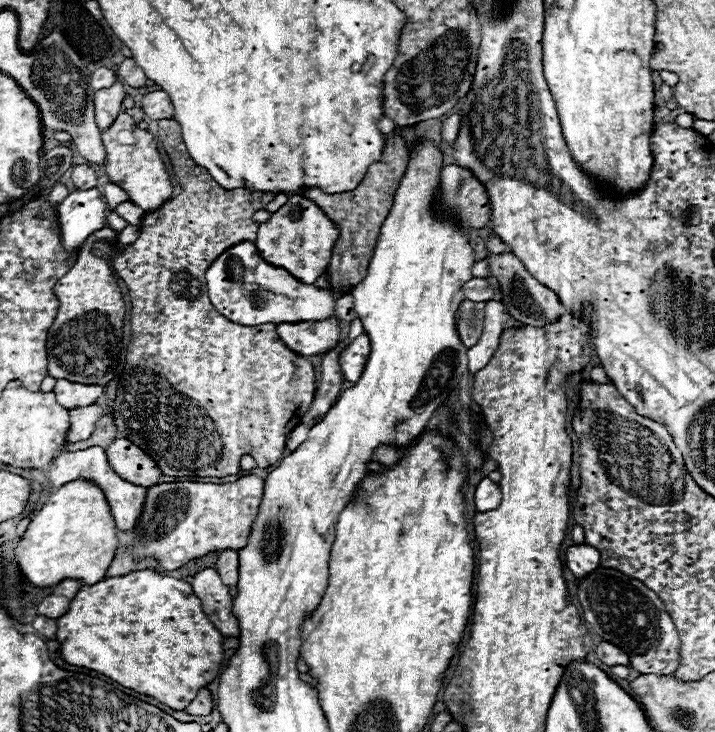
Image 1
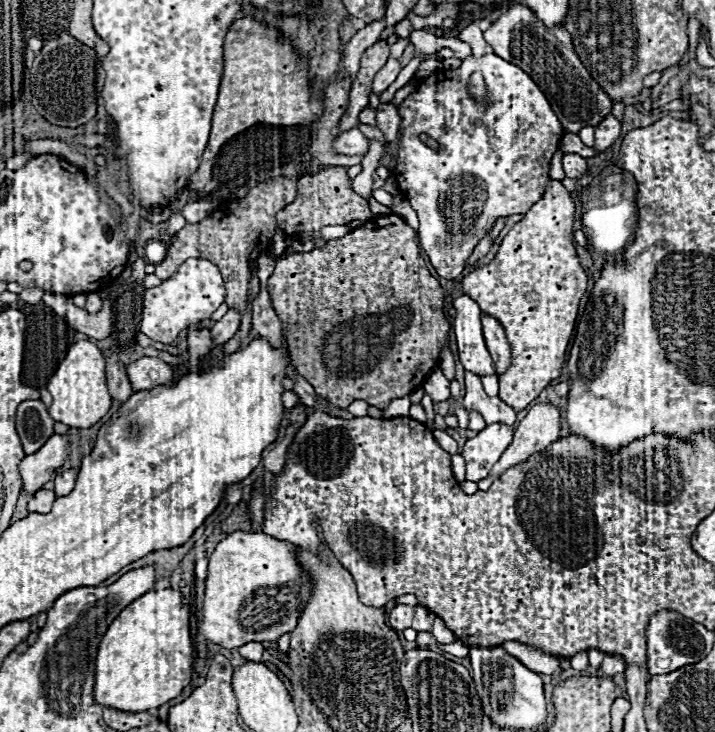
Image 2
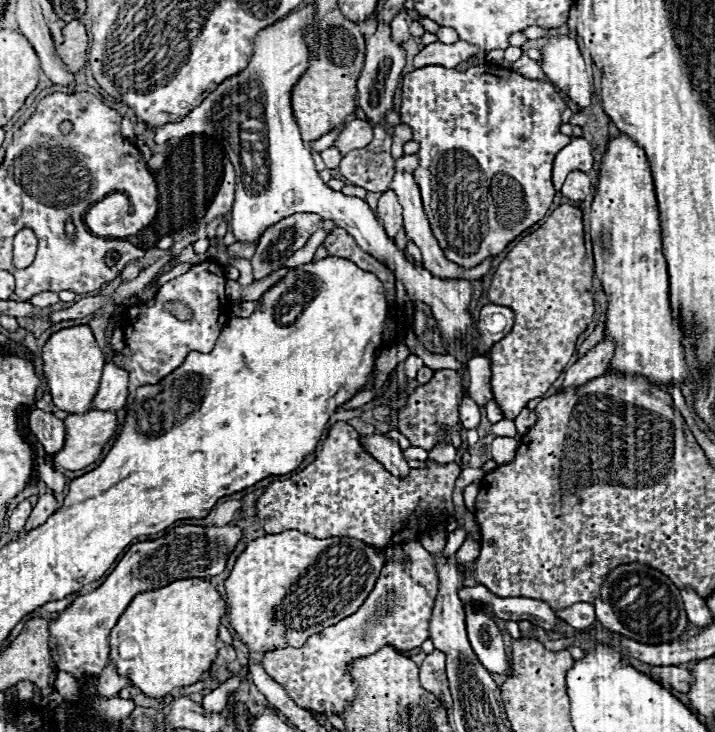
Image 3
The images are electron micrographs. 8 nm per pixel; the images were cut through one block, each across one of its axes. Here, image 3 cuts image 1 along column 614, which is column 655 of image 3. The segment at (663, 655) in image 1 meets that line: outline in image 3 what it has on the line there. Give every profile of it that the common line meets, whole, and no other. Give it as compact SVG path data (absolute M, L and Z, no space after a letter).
M624 564L614 568L600 590L600 600L594 602L598 622L610 632L618 632L650 646L680 640L688 628L684 602L680 590L670 582L670 578L662 576L662 572L642 564Z

